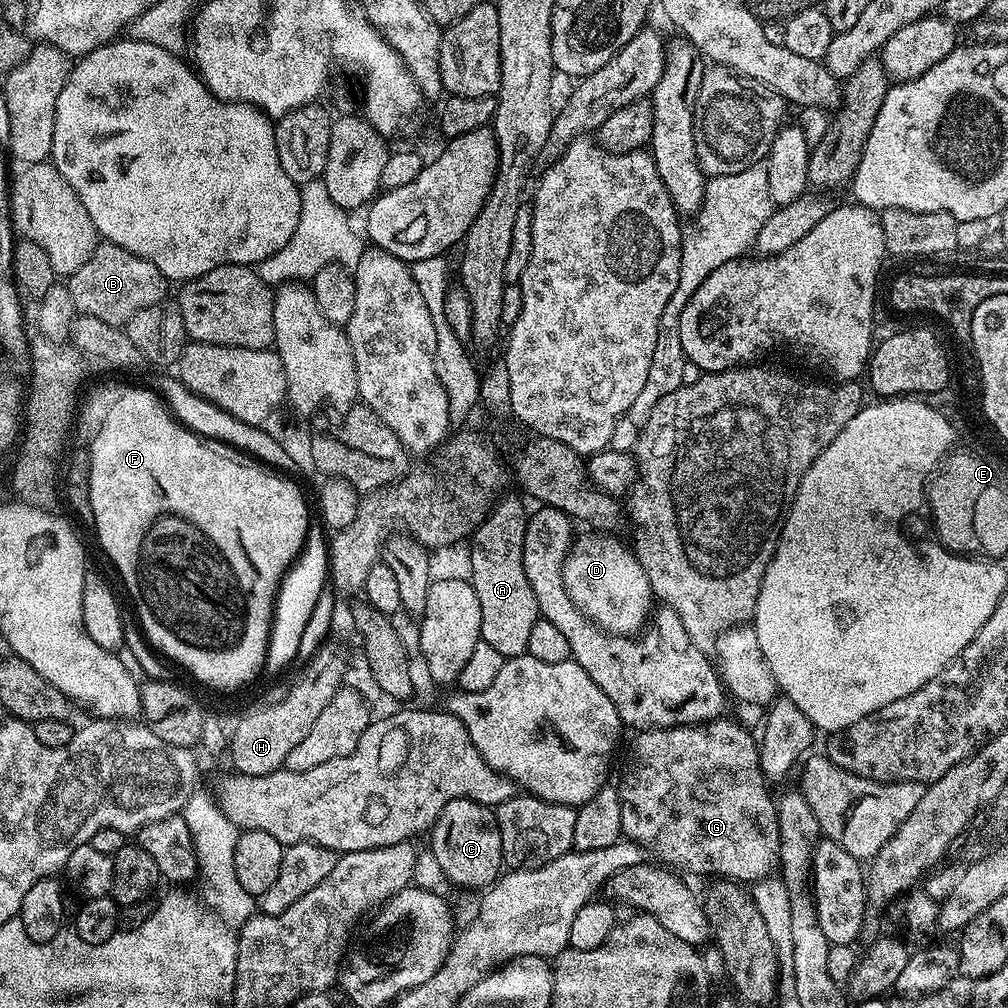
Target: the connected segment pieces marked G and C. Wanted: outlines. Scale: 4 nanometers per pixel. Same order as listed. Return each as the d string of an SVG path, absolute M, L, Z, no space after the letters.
M717 718L703 724L679 724L677 728L645 728L637 731L628 748L628 761L624 764L624 777L618 783L620 801L622 802L622 833L635 844L653 848L666 861L667 865L677 869L685 868L696 876L712 876L717 872L720 876L729 876L729 881L744 882L740 880L759 881L760 868L777 867L780 859L780 838L778 814L776 813L777 801L767 792L766 781L760 769L760 746L757 737L751 736L740 724L732 720Z
M466 798L446 802L442 814L430 829L432 856L448 880L466 888L487 889L502 872L502 834L498 830L495 811L487 804Z

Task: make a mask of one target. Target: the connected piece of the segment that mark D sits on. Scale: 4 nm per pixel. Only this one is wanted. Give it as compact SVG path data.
M596 534L589 544L584 544L581 548L580 545L573 547L564 562L564 585L574 604L605 631L615 632L617 635L634 634L645 625L653 609L652 587L647 574L636 560L635 551L627 547L624 549L618 541L604 535L608 534Z

